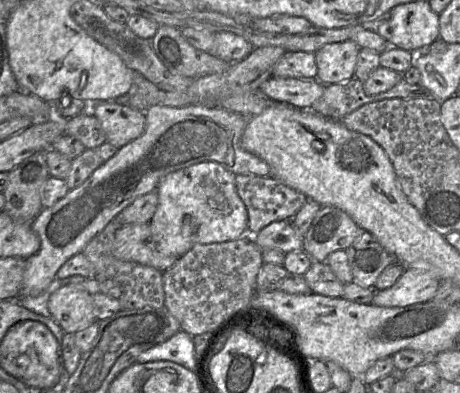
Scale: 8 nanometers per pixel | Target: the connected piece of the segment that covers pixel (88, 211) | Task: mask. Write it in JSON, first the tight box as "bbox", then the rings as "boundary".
{"bbox":[19,105,270,297],"boundary":[[[152,105],[144,113],[146,125],[141,136],[119,148],[110,159],[95,169],[80,186],[70,190],[53,206],[43,208],[32,220],[30,225],[40,239],[40,249],[25,259],[26,264],[19,297],[34,297],[46,290],[56,278],[59,268],[69,258],[82,252],[87,243],[136,198],[156,191],[160,180],[171,172],[201,162],[214,161],[235,175],[270,176],[268,164],[241,146],[241,137],[249,117],[222,107],[207,108],[200,105],[182,107]]]}

